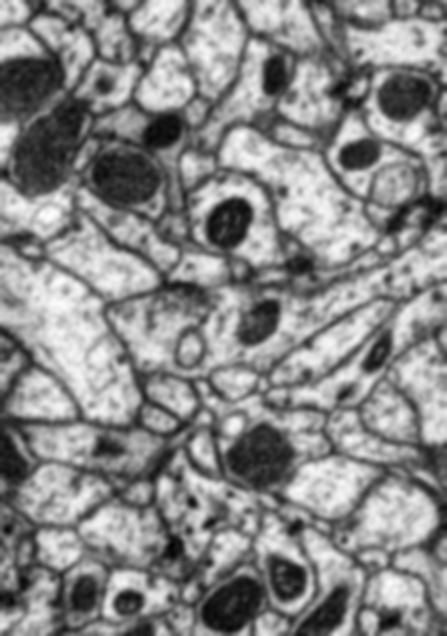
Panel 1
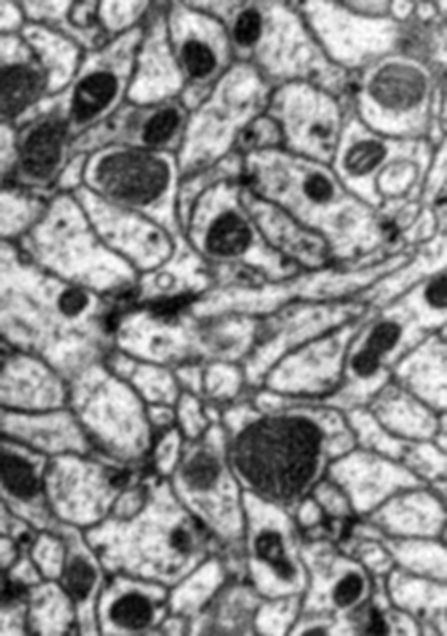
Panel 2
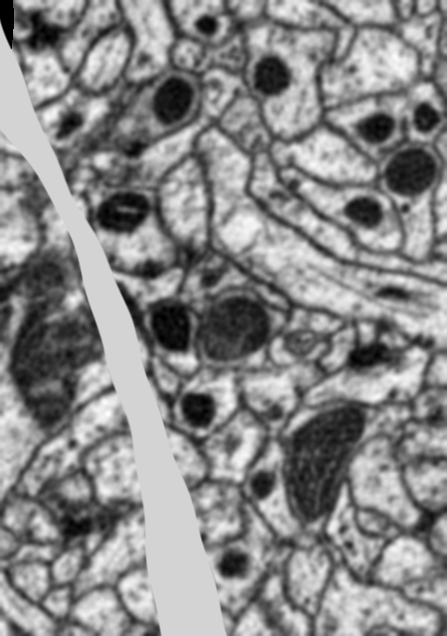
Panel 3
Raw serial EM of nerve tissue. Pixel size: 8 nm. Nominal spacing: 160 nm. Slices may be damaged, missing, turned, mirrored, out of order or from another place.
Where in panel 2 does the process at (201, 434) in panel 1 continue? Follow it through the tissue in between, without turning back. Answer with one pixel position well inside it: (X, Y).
(188, 412)

